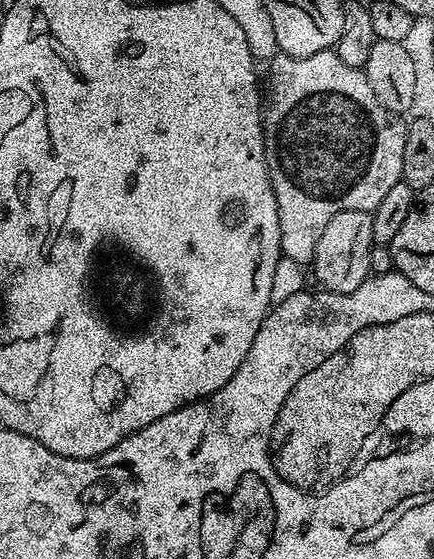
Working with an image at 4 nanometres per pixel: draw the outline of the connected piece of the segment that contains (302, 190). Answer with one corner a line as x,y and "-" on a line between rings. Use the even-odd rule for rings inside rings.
328,50
321,54
309,54
309,58
293,58
276,54
269,62
271,68
271,93
266,93
265,107
262,109
263,114
263,145
265,146
265,162
269,170
269,178
273,186
273,194
277,198
277,214
281,222
281,246
283,255
293,258
293,262
306,265
314,261
315,251
317,250
317,238
321,238
321,230
333,222
337,214
345,210
361,210
362,212
374,212
376,206
389,194
389,189
403,179
401,170
401,154
405,154
405,134
407,129
404,121
396,113
390,112
381,102
377,102
377,94
373,94
373,86
369,86
366,71
350,68
337,58
334,50

